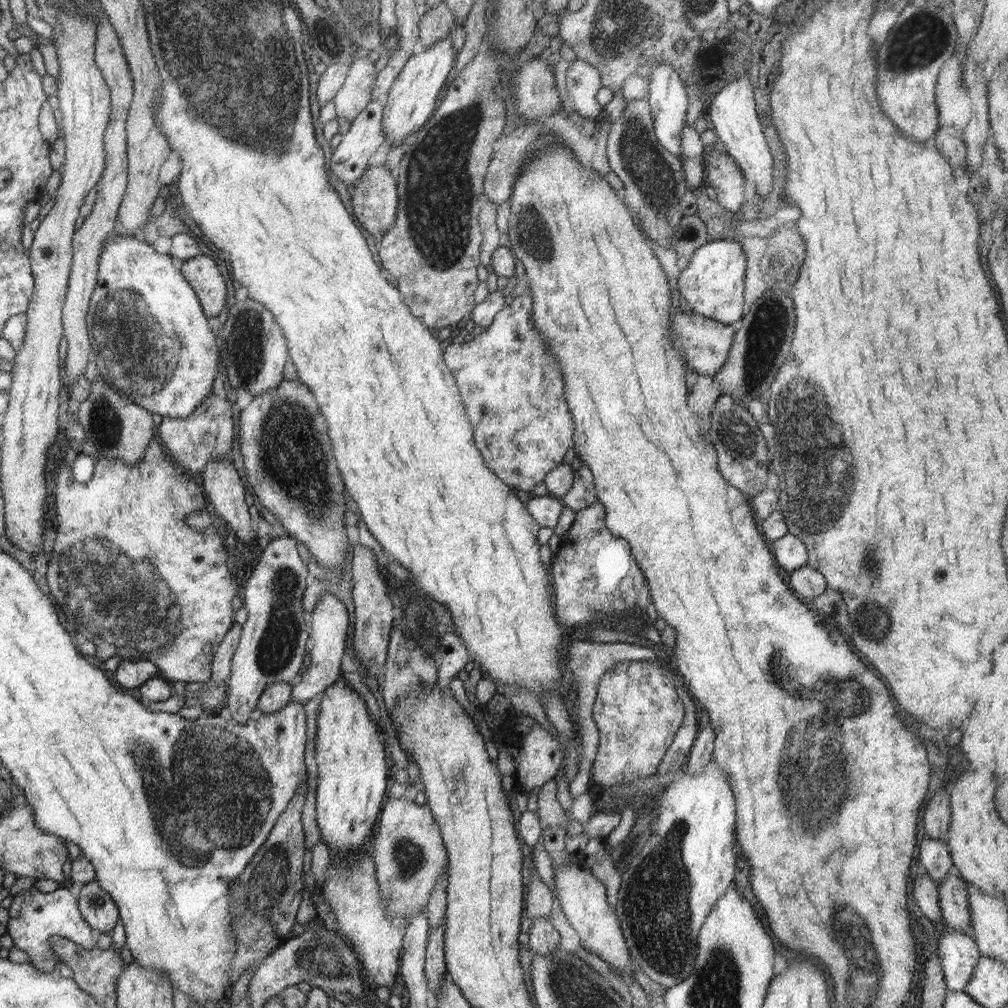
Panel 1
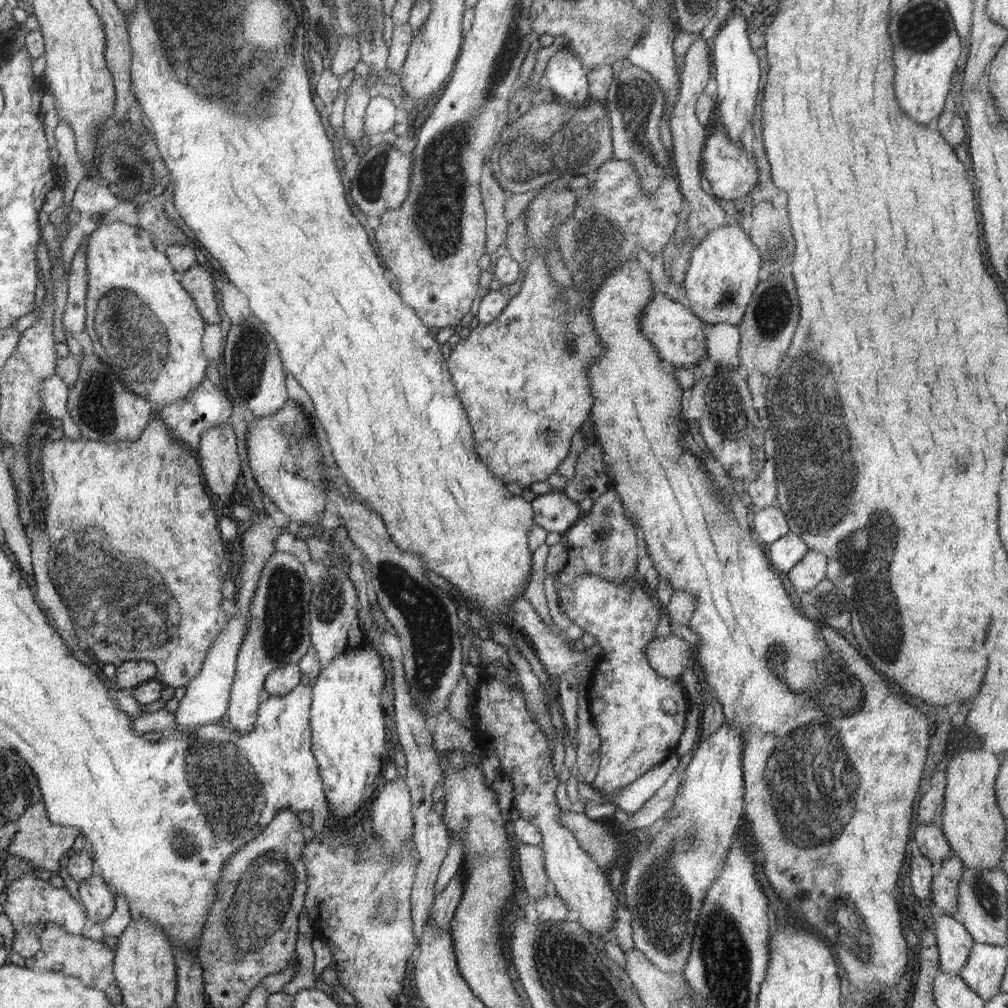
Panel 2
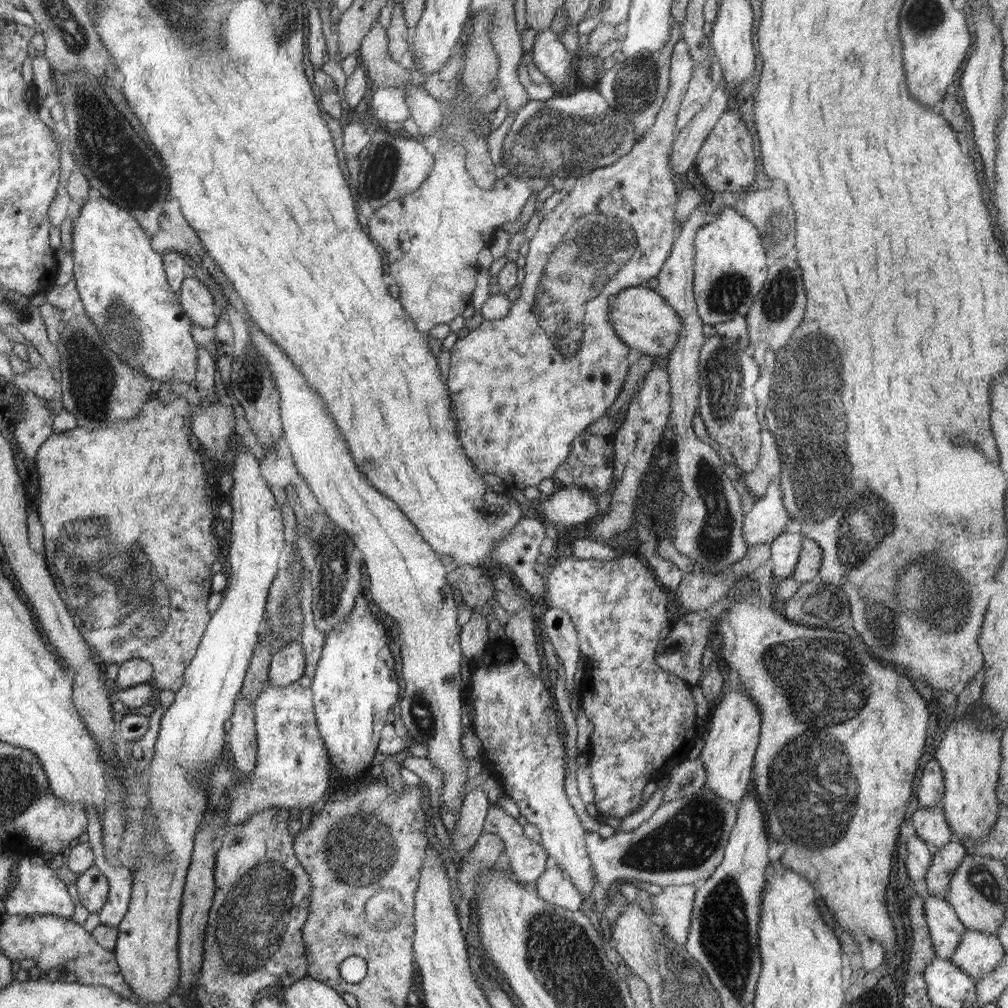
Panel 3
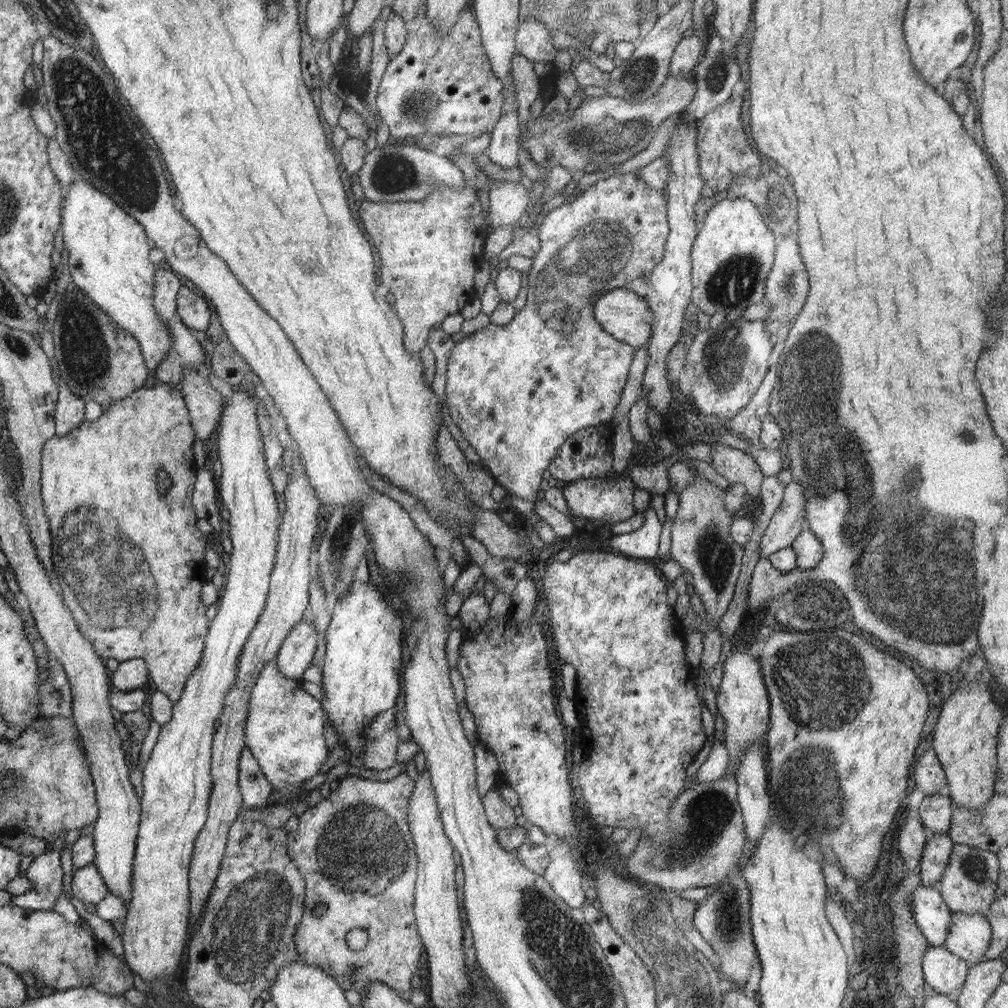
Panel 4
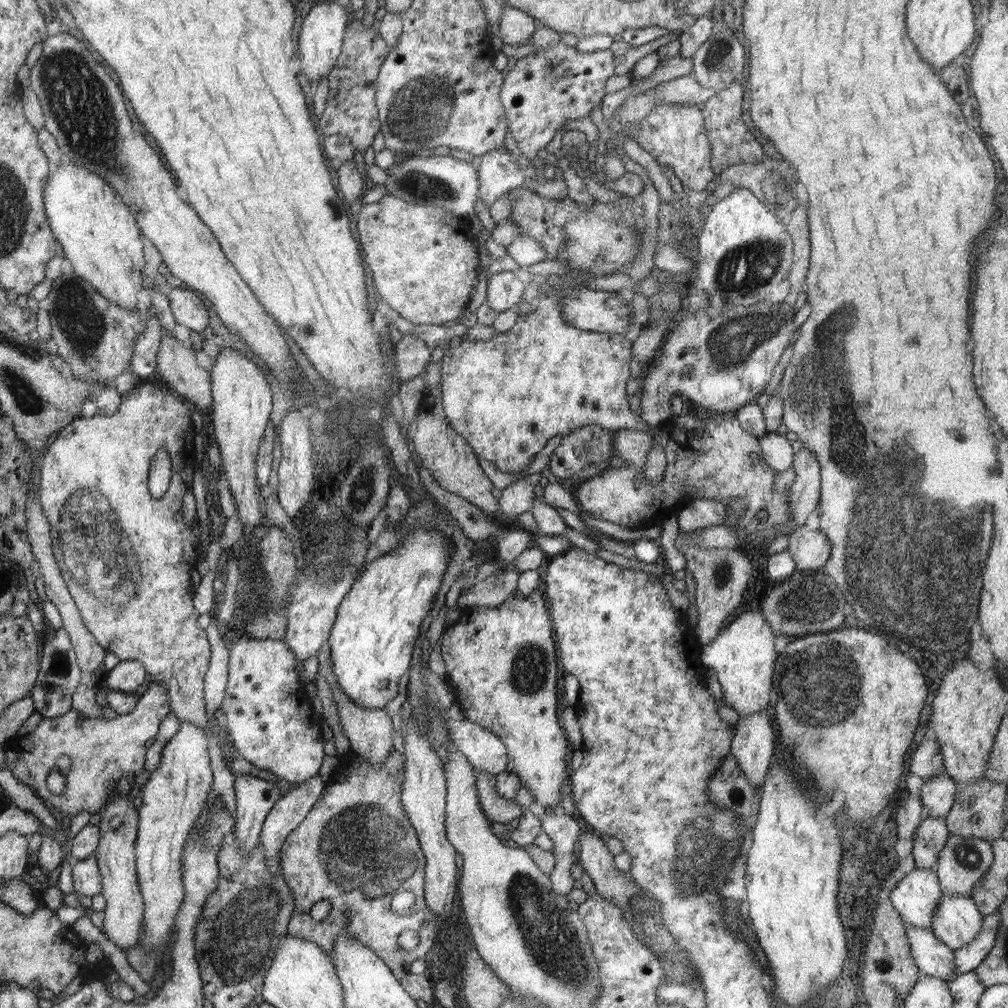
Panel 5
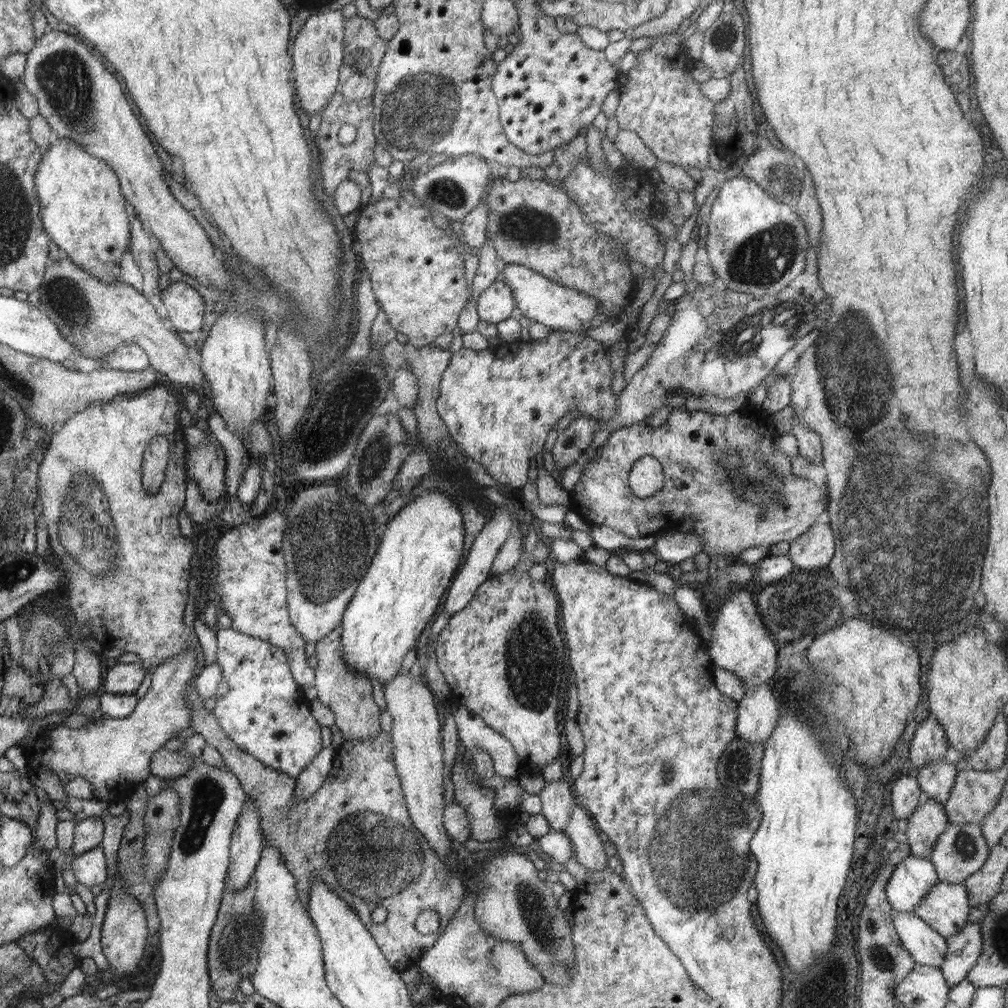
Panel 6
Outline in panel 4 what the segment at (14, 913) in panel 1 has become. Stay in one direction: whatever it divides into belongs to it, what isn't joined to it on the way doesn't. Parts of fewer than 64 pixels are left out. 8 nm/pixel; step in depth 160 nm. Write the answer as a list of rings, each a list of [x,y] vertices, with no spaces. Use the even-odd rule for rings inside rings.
[[[49,847],[41,856],[33,859],[26,870],[32,888],[21,895],[12,895],[10,904],[32,911],[53,911],[56,899],[64,892],[62,877],[65,874],[60,865],[60,853]]]

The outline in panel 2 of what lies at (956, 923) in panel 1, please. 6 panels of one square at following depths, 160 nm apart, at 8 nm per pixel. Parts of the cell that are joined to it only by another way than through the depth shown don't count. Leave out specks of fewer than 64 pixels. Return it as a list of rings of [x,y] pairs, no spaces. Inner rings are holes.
[[[952,854],[933,875],[931,898],[934,906],[943,910],[946,915],[957,914],[958,887],[963,869],[962,861]]]

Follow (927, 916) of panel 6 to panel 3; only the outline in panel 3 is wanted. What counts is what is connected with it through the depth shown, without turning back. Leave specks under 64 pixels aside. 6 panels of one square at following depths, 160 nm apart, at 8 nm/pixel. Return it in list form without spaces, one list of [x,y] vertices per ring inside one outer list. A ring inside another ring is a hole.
[[[966,929],[956,953],[949,959],[976,981],[990,974],[1004,956],[1004,948],[996,934]]]

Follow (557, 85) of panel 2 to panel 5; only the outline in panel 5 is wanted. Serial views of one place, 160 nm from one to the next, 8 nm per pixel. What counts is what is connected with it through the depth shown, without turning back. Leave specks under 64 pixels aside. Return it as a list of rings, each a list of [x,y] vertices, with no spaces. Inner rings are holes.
[[[506,5],[502,11],[499,24],[496,24],[496,34],[501,38],[503,44],[525,45],[539,25],[535,18],[526,12]]]

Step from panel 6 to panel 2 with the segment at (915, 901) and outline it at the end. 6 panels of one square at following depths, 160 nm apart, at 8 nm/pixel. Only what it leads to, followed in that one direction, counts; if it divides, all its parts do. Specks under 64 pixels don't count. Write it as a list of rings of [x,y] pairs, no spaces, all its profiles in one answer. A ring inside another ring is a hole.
[[[943,913],[934,919],[934,932],[939,952],[939,970],[946,974],[960,974],[974,947],[971,934],[957,915]]]

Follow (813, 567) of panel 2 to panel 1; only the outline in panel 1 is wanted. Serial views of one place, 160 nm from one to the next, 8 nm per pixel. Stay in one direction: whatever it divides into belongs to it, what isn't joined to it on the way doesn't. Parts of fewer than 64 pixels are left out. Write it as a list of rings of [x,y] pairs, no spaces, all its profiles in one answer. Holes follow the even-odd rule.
[[[808,564],[798,570],[788,572],[786,582],[805,603],[820,596],[827,588],[822,573]]]

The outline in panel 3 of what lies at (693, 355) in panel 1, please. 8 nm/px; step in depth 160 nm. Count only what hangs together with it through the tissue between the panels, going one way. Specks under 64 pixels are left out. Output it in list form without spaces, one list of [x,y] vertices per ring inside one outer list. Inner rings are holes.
[[[628,287],[616,294],[609,304],[608,318],[614,332],[624,344],[654,359],[669,356],[682,329],[680,318],[674,314],[672,306],[666,304],[664,298],[649,287]]]

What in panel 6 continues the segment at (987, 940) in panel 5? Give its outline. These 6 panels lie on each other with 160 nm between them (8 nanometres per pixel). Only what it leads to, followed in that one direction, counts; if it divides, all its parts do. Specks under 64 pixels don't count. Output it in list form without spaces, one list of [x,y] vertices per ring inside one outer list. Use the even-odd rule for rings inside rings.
[[[969,923],[958,934],[947,939],[947,951],[940,970],[950,988],[966,979],[977,963],[983,947],[980,923]]]

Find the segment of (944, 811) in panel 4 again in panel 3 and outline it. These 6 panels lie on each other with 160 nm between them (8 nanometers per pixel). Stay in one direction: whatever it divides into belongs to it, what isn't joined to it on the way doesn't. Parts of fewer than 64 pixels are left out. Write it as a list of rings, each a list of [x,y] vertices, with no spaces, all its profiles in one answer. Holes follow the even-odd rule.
[[[942,805],[931,808],[918,808],[911,818],[916,834],[935,851],[953,840],[954,834],[946,822]]]

